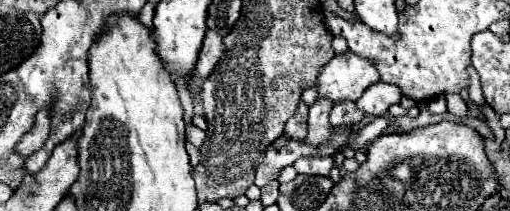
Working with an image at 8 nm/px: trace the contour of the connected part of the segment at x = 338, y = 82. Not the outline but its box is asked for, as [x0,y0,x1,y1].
[318,51,380,103]

